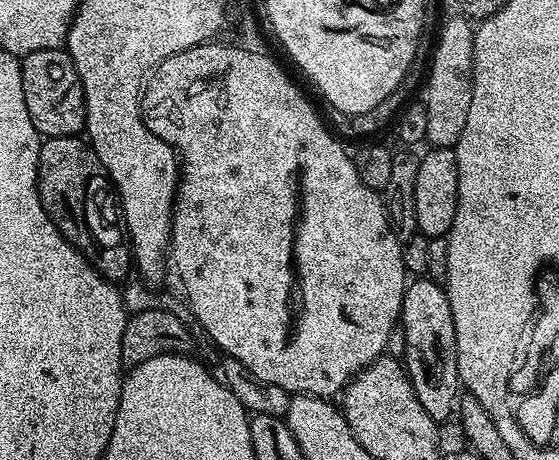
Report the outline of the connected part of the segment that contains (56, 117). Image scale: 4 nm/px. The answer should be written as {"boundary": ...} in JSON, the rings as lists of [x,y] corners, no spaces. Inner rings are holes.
{"boundary":[[[63,48],[34,51],[23,57],[20,63],[22,71],[22,91],[26,95],[26,111],[39,131],[41,138],[71,137],[84,129],[84,92],[76,74],[76,68]]]}

